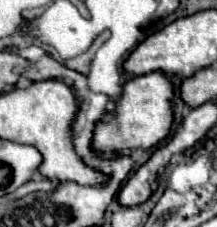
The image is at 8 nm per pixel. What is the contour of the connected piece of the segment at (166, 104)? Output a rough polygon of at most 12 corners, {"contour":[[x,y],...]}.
{"contour":[[164,72],[130,78],[94,148],[158,146],[174,122]]}

